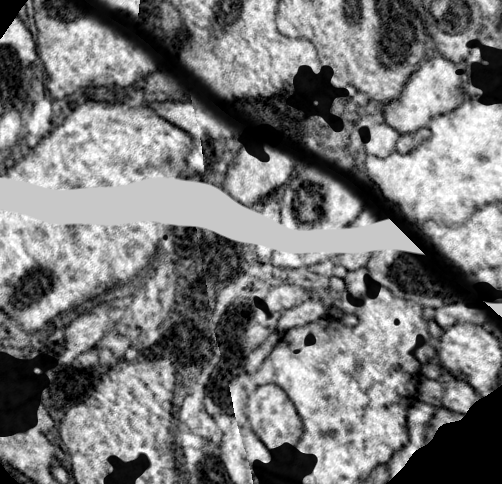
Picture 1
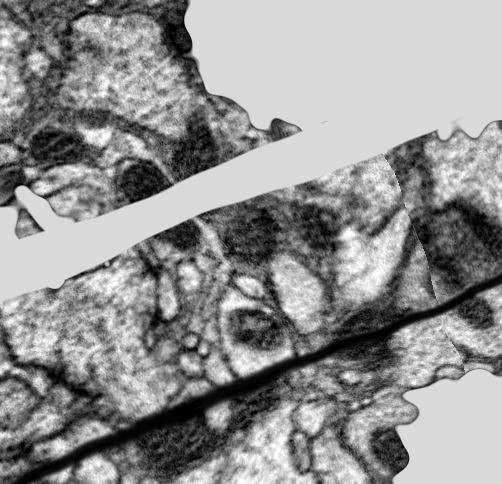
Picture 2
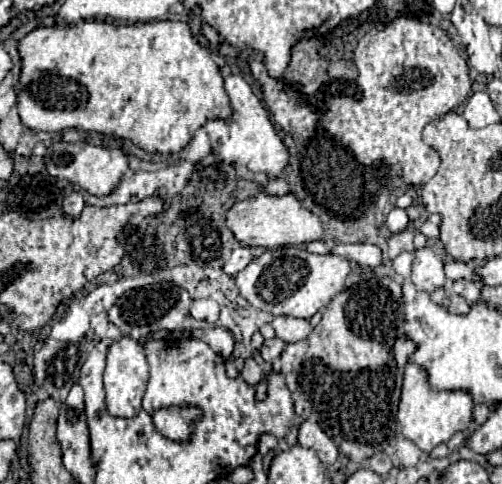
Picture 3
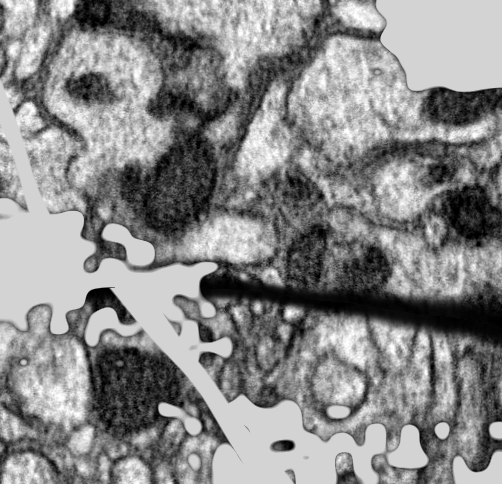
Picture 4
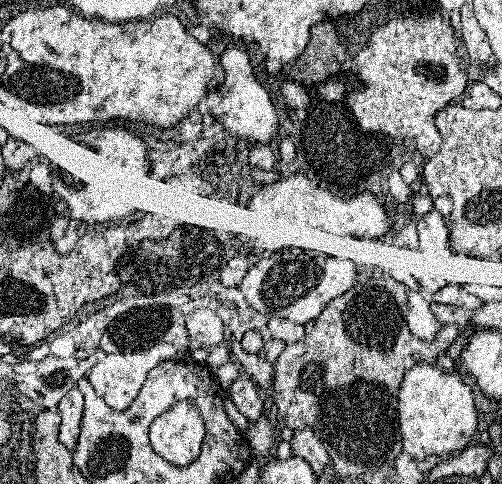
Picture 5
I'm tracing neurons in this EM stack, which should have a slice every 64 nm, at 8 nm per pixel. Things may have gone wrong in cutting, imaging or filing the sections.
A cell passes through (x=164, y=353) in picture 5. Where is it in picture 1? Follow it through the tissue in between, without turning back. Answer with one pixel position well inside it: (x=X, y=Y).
(x=274, y=417)

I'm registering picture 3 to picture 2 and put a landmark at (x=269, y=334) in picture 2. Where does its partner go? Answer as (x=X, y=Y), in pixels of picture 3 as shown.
(x=287, y=268)

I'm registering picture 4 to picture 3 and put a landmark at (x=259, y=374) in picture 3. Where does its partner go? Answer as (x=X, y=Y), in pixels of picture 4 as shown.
(x=254, y=345)

